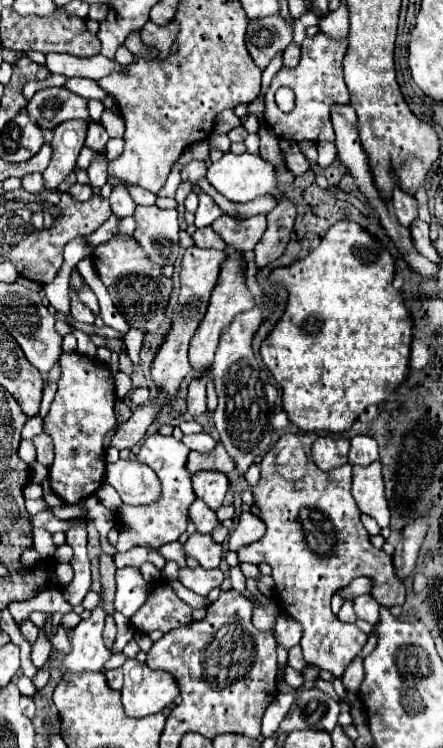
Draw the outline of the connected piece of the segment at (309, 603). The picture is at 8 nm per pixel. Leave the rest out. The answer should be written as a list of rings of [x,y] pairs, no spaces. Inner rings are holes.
[[[283,434],[277,444],[263,456],[259,468],[261,468],[261,480],[255,486],[255,502],[261,508],[261,518],[267,524],[265,536],[239,550],[239,562],[261,564],[266,563],[273,568],[271,576],[275,580],[275,592],[283,604],[285,614],[289,614],[293,620],[297,620],[303,628],[301,636],[301,648],[303,658],[307,664],[315,664],[321,670],[329,670],[333,676],[343,676],[345,668],[351,664],[351,660],[363,650],[367,642],[367,634],[363,634],[355,624],[341,622],[329,606],[331,596],[345,588],[351,580],[359,576],[373,578],[373,590],[371,596],[381,606],[391,608],[395,605],[403,605],[406,599],[406,589],[395,576],[391,556],[387,556],[383,550],[377,550],[369,542],[369,532],[363,528],[359,516],[359,508],[351,496],[351,466],[341,466],[341,470],[319,470],[311,460],[311,444],[315,442],[315,434]]]

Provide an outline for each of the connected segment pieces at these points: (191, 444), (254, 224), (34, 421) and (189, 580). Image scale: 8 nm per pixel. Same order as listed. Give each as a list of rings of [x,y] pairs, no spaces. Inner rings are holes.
[[[199,432],[199,434],[191,434],[191,436],[183,436],[183,444],[189,448],[189,450],[195,450],[195,452],[201,452],[201,454],[209,454],[215,450],[217,446],[217,440],[213,440],[209,434],[205,432]]]
[[[219,216],[211,228],[223,236],[223,240],[243,254],[251,254],[255,244],[265,232],[265,216],[251,216],[235,220],[233,216]]]
[[[31,416],[31,418],[27,420],[21,436],[23,436],[23,438],[33,438],[33,436],[37,436],[39,432],[43,432],[43,420],[41,420],[39,416]]]
[[[197,566],[195,570],[191,570],[191,568],[181,568],[181,570],[179,570],[179,582],[181,582],[185,588],[189,588],[189,590],[193,590],[195,594],[201,594],[201,596],[207,596],[213,588],[221,586],[223,578],[225,578],[225,576],[223,576],[223,572],[221,572],[219,568],[215,568],[215,570],[205,570],[205,568]]]

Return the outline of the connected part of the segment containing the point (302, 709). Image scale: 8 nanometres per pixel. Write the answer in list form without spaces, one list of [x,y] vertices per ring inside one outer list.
[[[313,688],[299,694],[287,718],[283,718],[279,730],[281,732],[293,732],[293,730],[331,732],[331,728],[337,726],[337,716],[339,716],[339,704],[319,688]]]

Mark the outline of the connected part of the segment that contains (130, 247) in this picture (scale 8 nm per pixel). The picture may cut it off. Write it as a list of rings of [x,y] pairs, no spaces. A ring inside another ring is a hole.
[[[119,218],[117,234],[105,244],[97,246],[91,254],[91,260],[101,282],[107,286],[115,308],[119,308],[119,314],[127,320],[127,324],[143,332],[157,332],[167,316],[165,310],[175,284],[161,272],[161,266],[151,262],[151,258],[137,244],[133,238],[133,222],[133,218]]]

